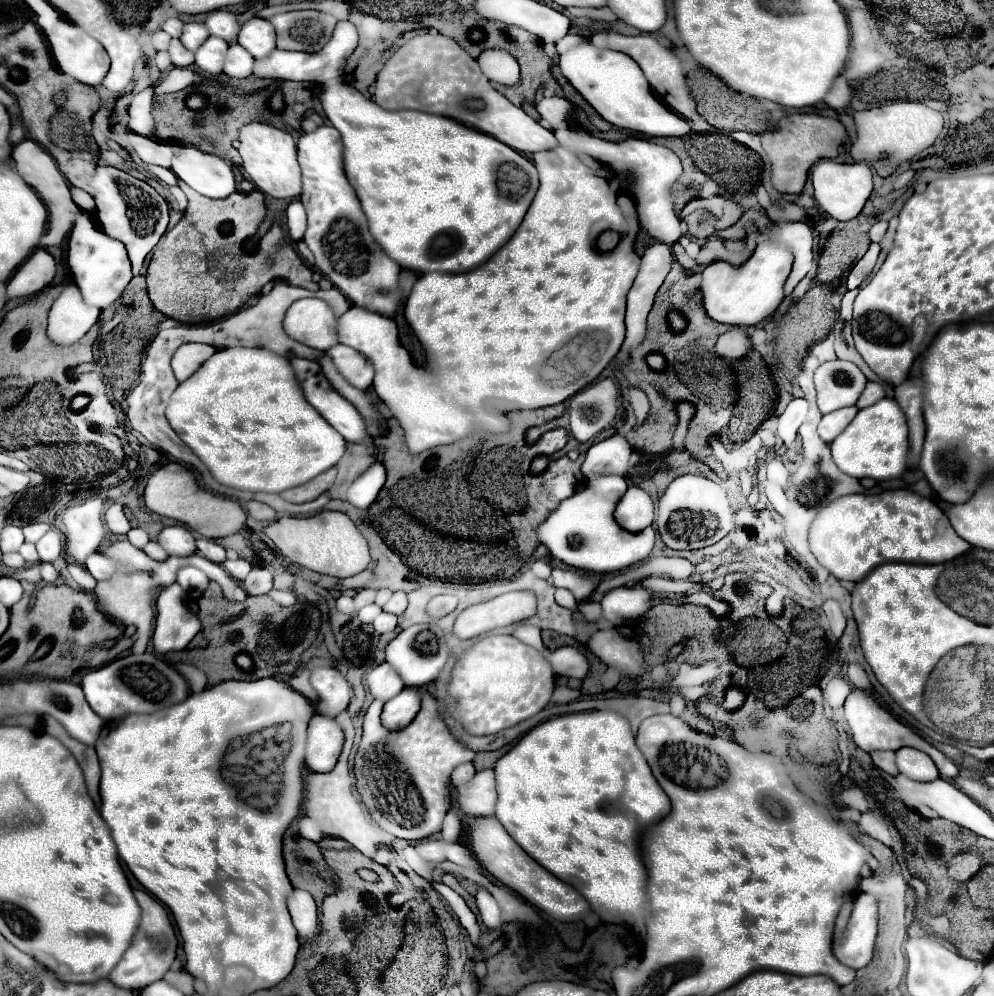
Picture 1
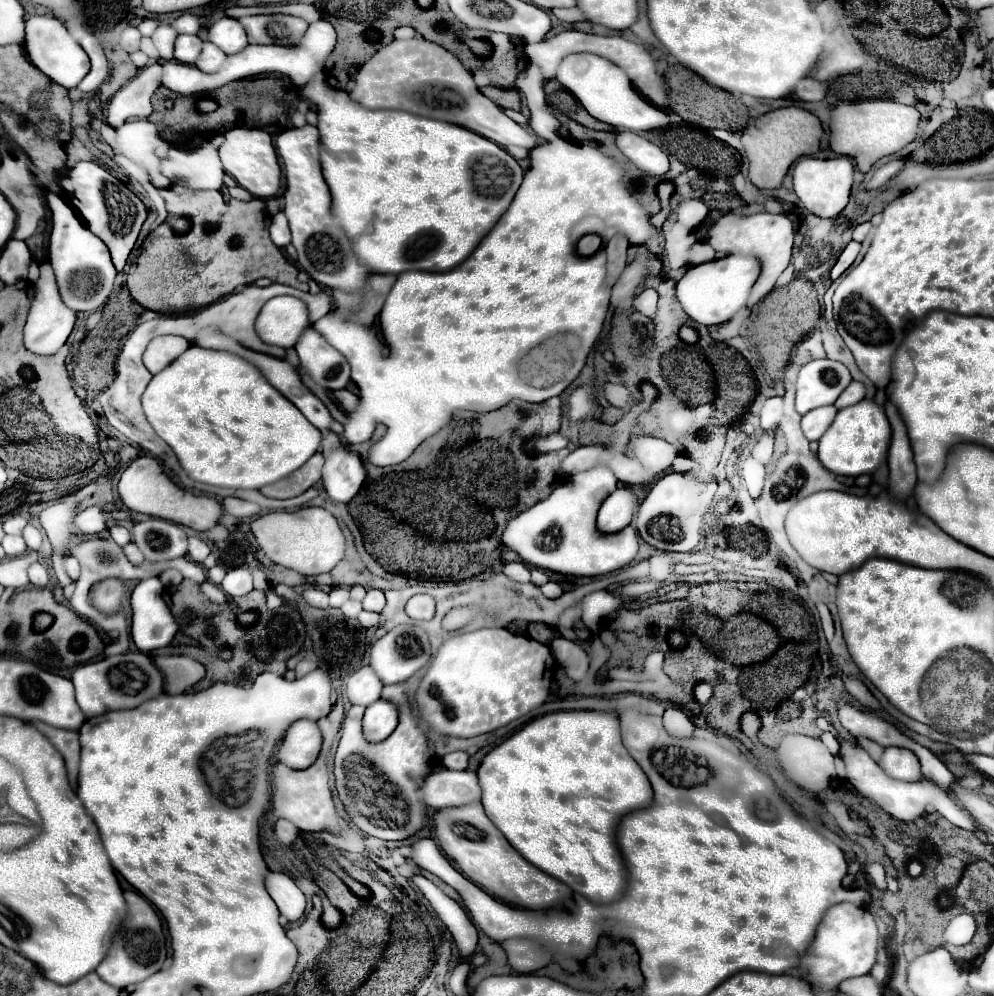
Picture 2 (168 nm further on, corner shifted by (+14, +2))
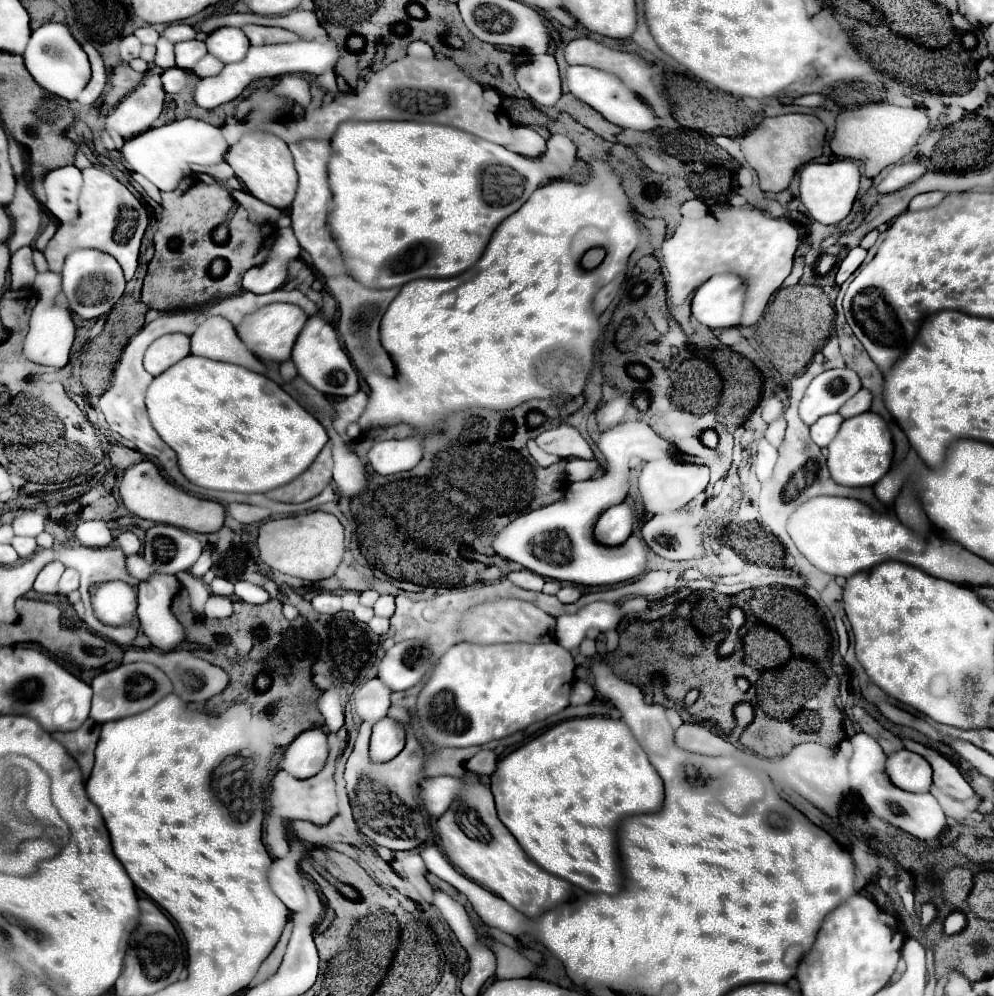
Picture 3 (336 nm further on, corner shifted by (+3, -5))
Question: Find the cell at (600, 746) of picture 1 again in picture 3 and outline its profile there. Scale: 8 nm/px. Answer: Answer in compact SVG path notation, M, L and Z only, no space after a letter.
M581 717L553 725L499 761L491 775L491 791L499 819L539 867L589 893L609 895L617 893L623 883L615 845L617 819L623 817L623 813L655 811L663 803L663 781L649 763L647 753L631 729L621 719L611 717Z

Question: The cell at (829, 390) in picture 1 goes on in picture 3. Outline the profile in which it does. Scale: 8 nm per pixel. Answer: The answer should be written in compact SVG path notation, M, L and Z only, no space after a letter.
M829 369L817 375L805 391L799 415L805 425L813 425L819 417L837 413L839 407L861 389L861 379L851 369Z

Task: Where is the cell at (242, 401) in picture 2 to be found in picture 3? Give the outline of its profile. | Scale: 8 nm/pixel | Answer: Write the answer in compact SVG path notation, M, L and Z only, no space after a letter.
M187 355L157 375L147 389L145 403L155 431L177 453L177 465L183 475L203 489L267 493L299 477L329 441L325 427L275 381L245 367L207 357Z

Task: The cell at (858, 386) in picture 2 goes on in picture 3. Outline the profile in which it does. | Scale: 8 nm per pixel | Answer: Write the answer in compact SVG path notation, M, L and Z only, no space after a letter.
M861 389L859 393L855 393L855 395L839 409L839 413L841 413L845 419L849 419L849 417L855 417L855 415L861 415L861 413L869 411L869 407L871 407L871 393L869 393L867 389Z

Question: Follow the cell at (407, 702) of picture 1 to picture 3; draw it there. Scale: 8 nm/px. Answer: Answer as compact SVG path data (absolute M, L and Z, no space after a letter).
M385 717L383 721L375 723L369 747L369 755L375 763L391 761L403 751L403 747L405 747L405 731L397 721Z

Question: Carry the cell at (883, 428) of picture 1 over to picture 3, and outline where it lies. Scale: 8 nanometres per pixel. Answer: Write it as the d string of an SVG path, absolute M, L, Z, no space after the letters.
M867 411L857 417L845 419L837 437L827 447L827 467L835 483L845 487L869 487L875 485L891 467L893 441L891 431L881 415Z

